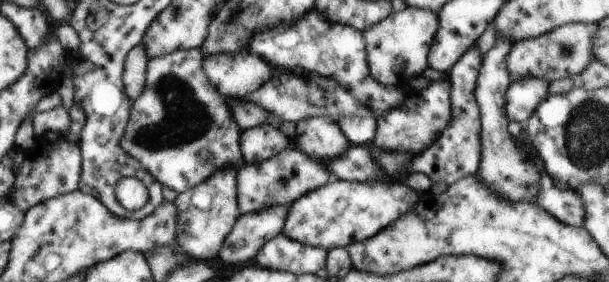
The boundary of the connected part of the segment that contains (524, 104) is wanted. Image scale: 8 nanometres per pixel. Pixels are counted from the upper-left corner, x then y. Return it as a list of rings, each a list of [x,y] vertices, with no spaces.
[[[522,78],[511,82],[507,90],[507,118],[519,123],[526,122],[537,106],[548,99],[550,82],[544,78]]]

